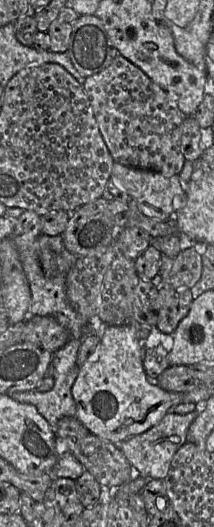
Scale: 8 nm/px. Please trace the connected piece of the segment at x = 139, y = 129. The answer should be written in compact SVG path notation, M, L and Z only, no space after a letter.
M120 54L107 68L86 77L82 86L114 161L164 176L180 174L186 161L181 152L181 126L185 116L167 91Z

